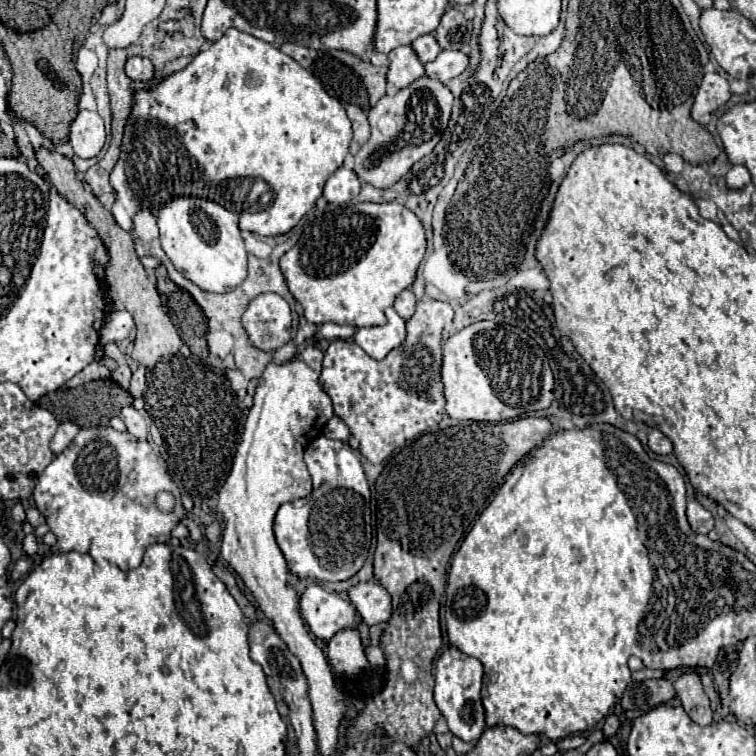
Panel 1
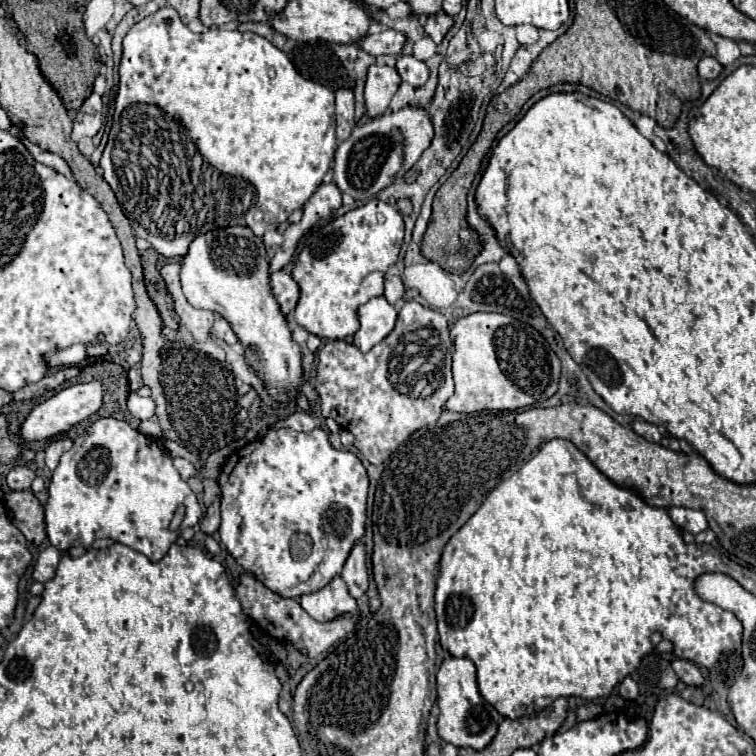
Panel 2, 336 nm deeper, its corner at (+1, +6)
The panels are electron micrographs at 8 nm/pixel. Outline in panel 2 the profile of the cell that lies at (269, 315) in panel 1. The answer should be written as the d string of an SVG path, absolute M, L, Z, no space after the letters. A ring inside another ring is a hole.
M278 270L270 276L270 286L272 286L272 296L276 298L276 302L280 306L280 312L284 316L288 316L296 308L296 302L300 296L298 284L294 282L294 278L290 274Z

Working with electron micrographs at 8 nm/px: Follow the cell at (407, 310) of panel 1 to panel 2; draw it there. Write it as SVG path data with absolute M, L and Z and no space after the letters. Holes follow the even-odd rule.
M392 272L392 274L388 274L386 276L386 280L384 280L384 298L390 302L390 304L396 304L398 300L402 300L404 298L404 284L402 284L402 278L396 274L396 272Z

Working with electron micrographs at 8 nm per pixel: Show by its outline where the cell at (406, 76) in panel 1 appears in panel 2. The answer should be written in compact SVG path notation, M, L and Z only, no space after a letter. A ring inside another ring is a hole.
M370 66L368 68L368 80L364 88L366 98L366 114L368 116L380 116L390 108L390 98L398 90L402 78L394 66Z

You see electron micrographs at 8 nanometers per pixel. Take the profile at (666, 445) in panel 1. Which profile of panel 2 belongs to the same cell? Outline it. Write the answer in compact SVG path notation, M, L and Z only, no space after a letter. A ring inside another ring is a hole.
M634 420L632 422L632 430L638 434L638 436L642 436L642 438L646 438L648 442L654 442L654 444L658 444L660 442L660 430L654 426L654 424L650 424L650 422L642 422L642 420Z

